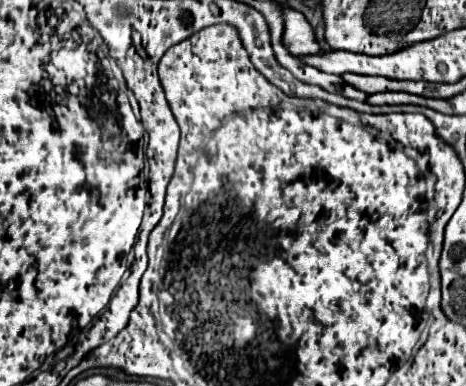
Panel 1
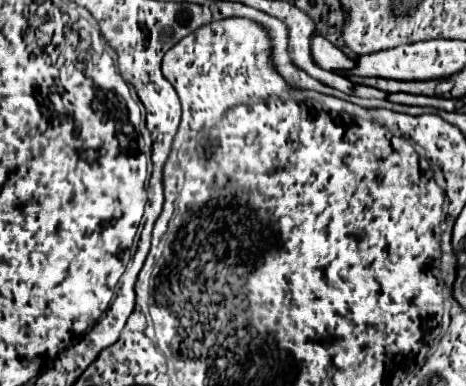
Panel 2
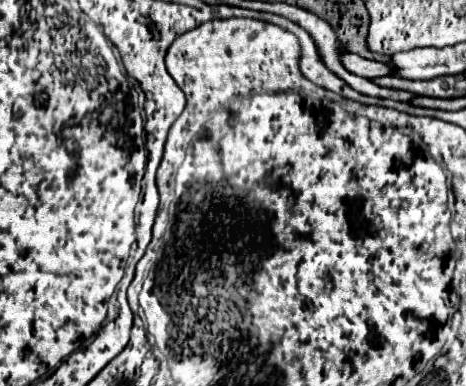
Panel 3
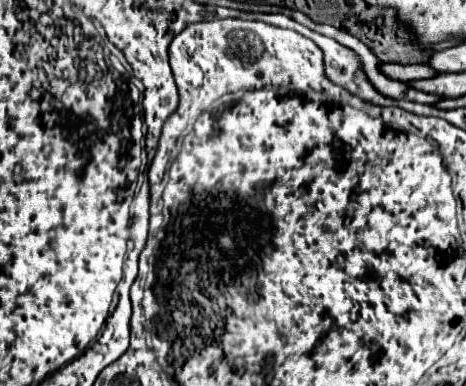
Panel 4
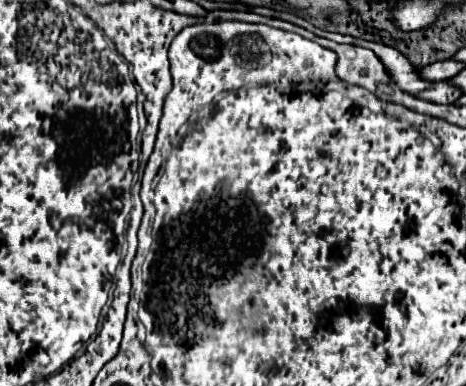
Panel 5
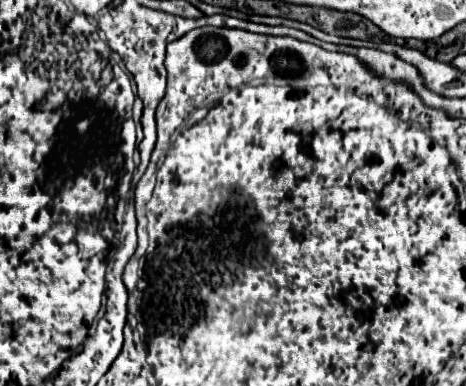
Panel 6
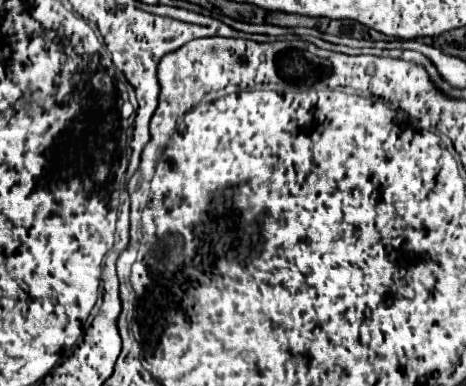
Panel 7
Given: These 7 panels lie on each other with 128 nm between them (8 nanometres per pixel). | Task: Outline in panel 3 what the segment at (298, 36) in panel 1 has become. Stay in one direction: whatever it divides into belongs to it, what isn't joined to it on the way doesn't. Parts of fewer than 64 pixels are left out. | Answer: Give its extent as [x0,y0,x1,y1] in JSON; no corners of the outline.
[340,52,392,78]

